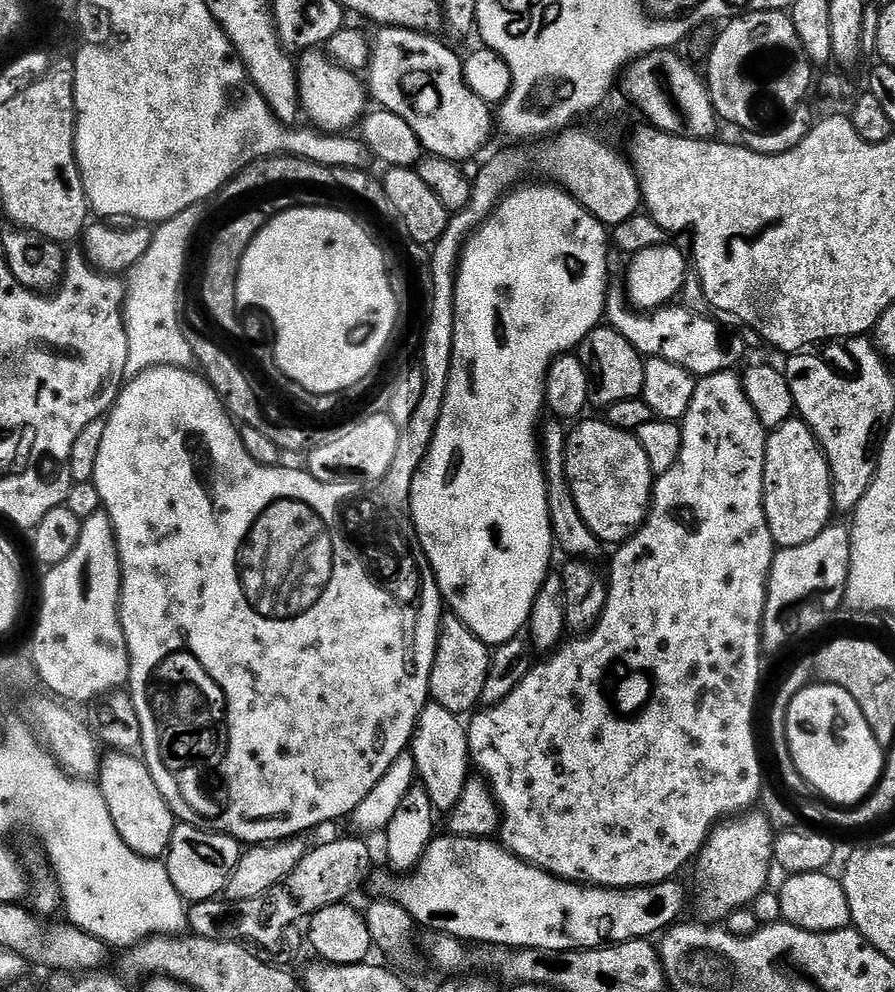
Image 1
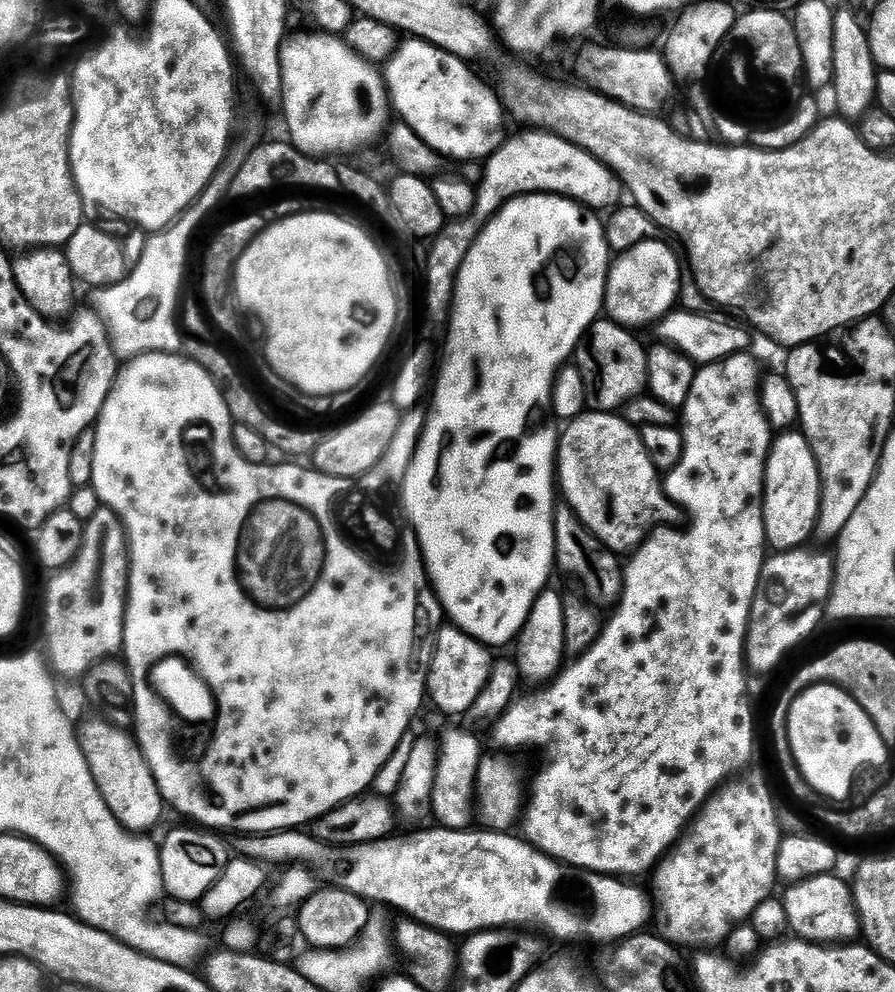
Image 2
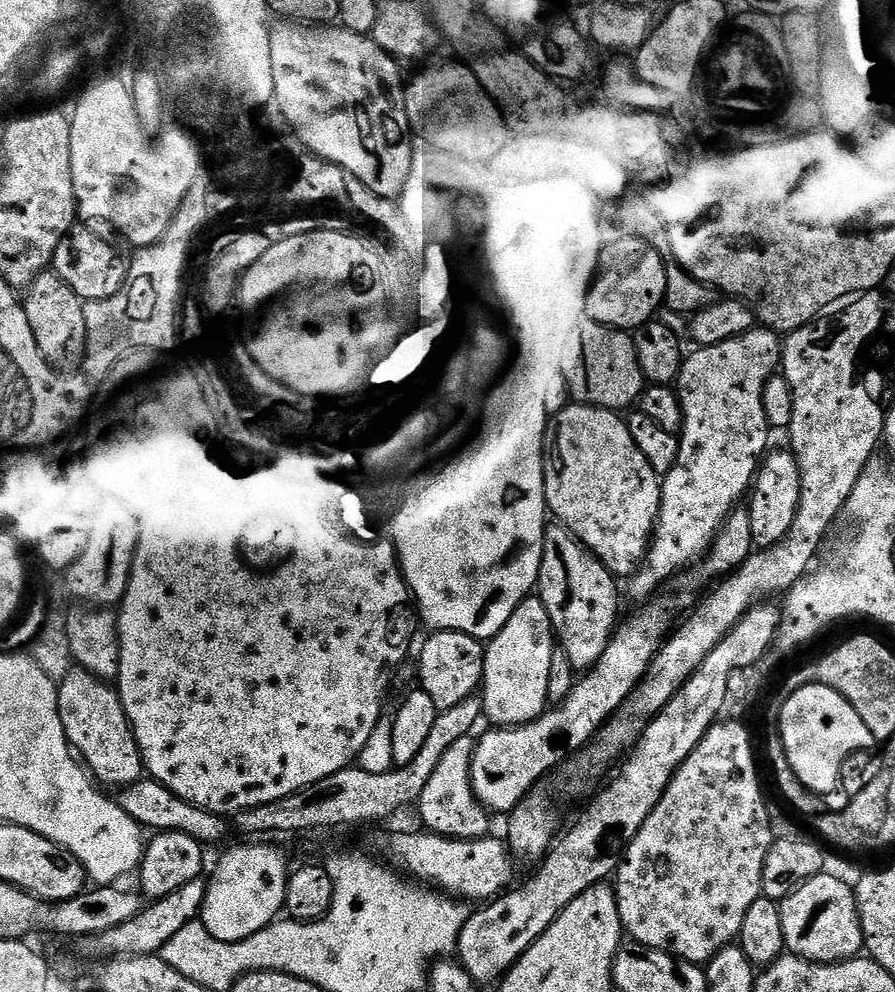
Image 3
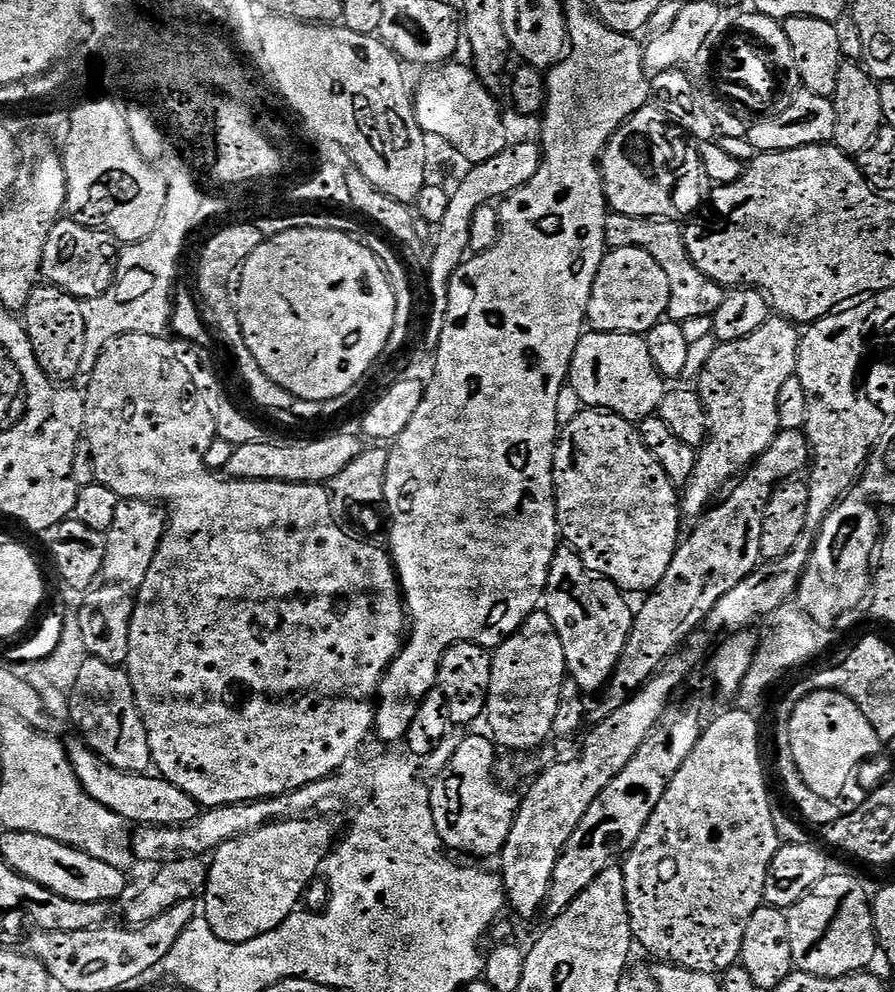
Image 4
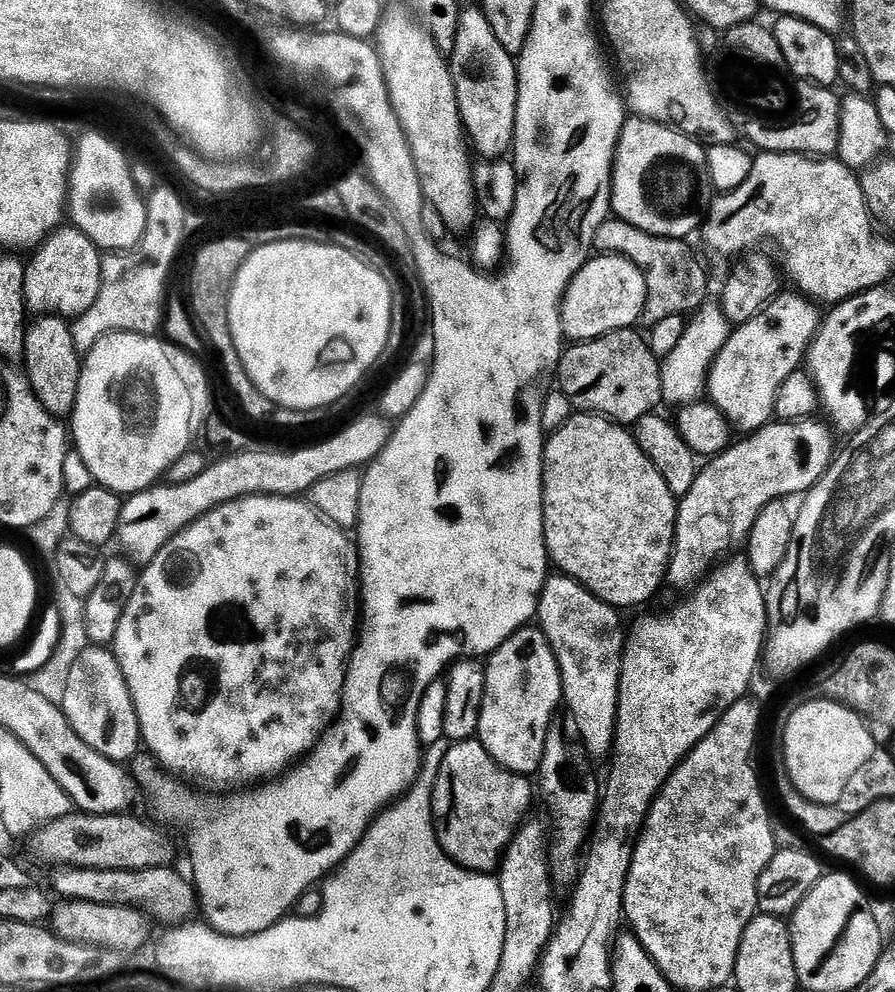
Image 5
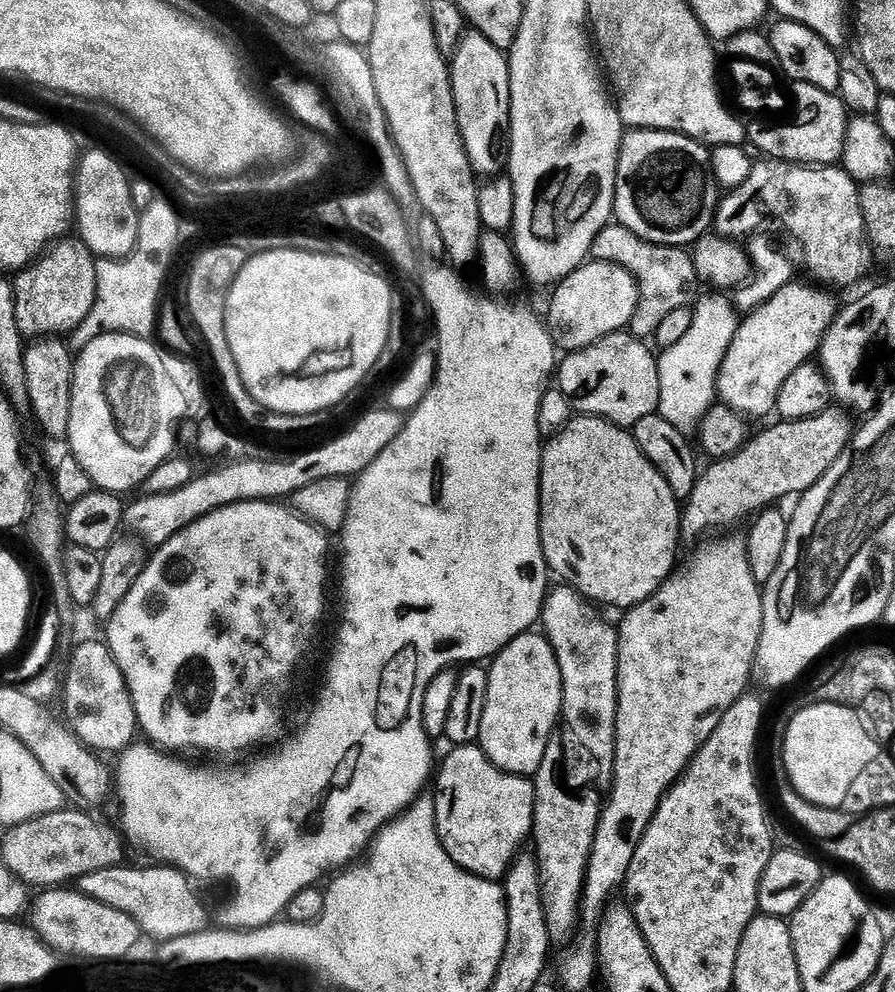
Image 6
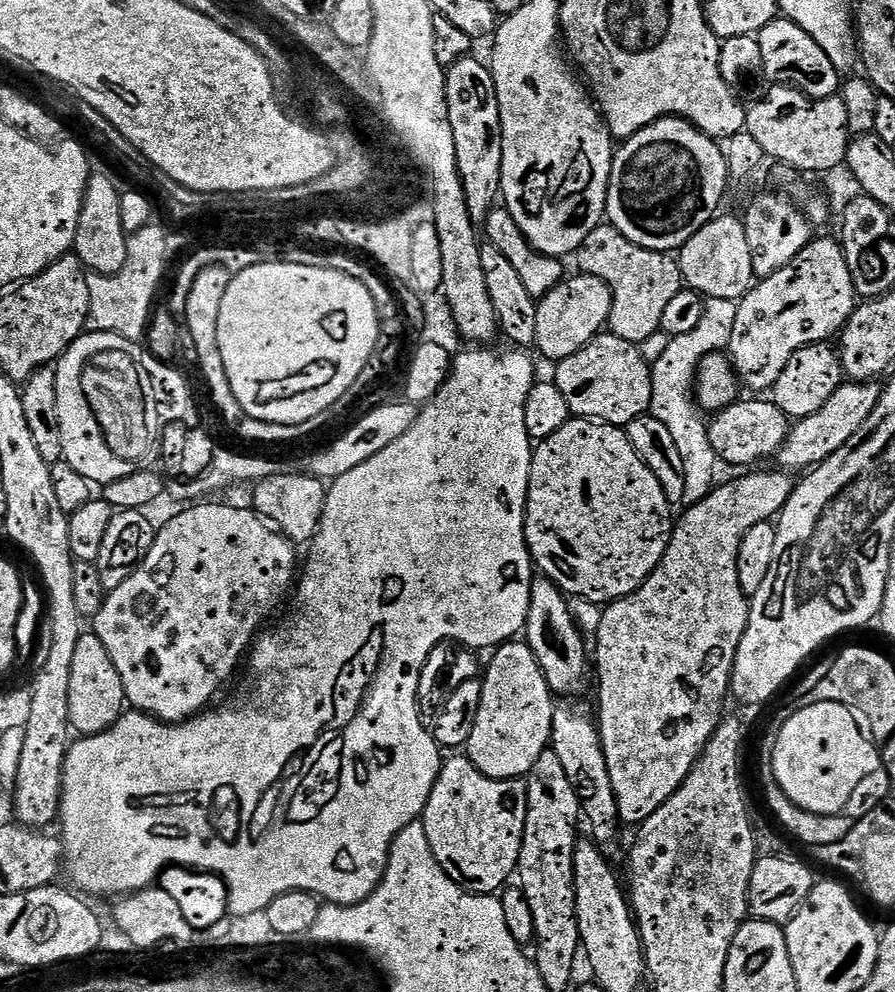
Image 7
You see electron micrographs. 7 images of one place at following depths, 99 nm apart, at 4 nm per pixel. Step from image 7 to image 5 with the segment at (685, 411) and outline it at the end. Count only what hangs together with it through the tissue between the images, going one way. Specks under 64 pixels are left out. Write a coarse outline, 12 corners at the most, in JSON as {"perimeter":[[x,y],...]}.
{"perimeter":[[705,301],[661,365],[666,404],[697,403],[732,333]]}

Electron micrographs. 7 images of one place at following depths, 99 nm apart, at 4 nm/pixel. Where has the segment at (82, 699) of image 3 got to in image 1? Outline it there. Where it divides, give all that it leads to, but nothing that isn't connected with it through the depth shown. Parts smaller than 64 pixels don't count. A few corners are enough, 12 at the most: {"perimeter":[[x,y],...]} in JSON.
{"perimeter":[[109,751],[98,787],[122,842],[167,857],[178,821],[143,759]]}

